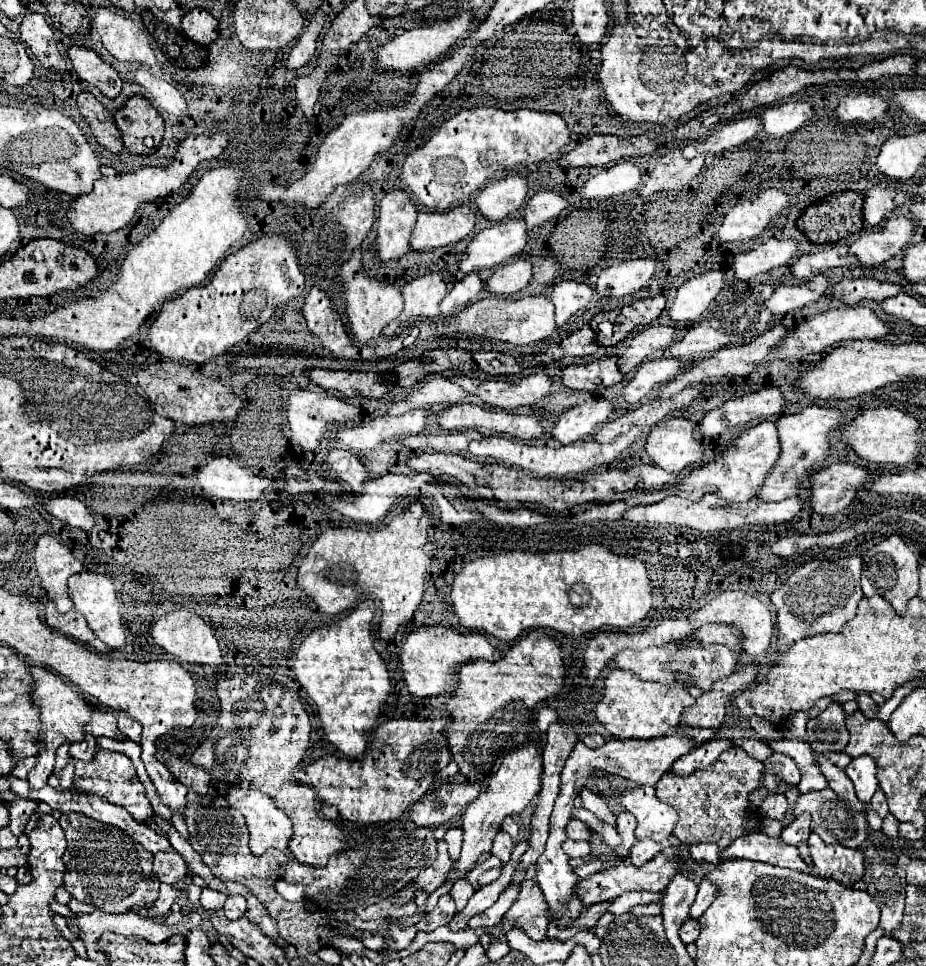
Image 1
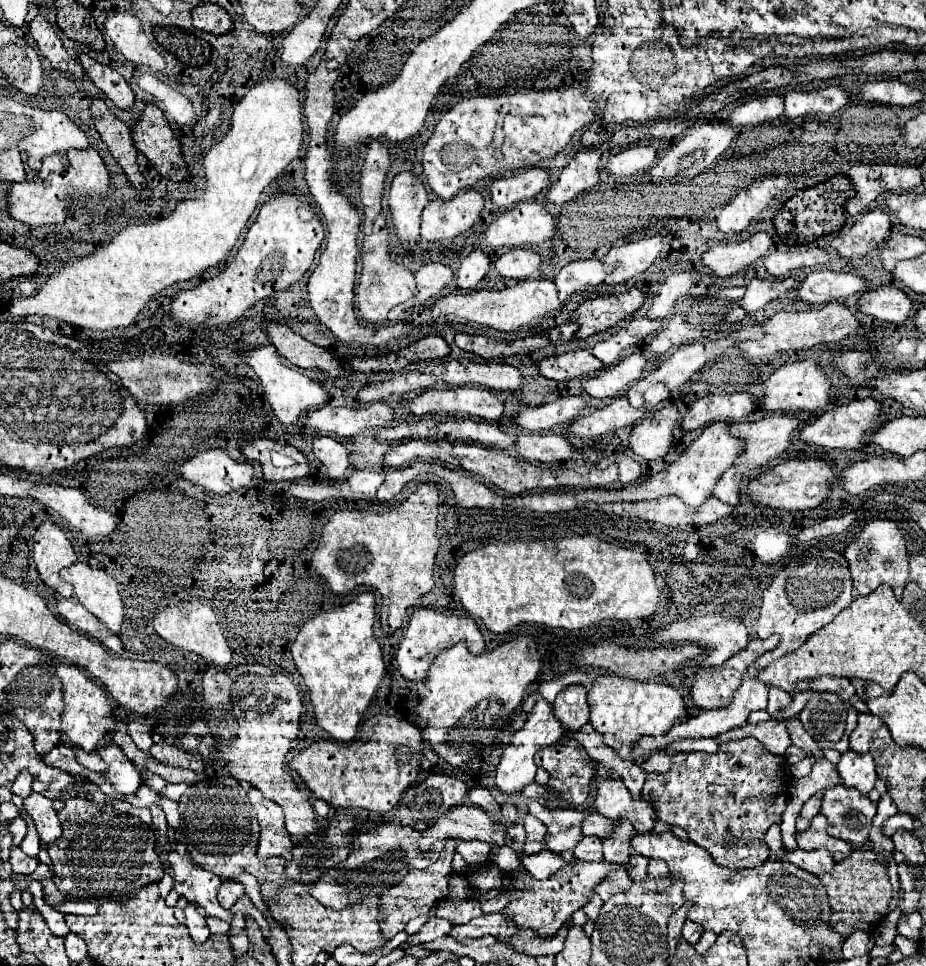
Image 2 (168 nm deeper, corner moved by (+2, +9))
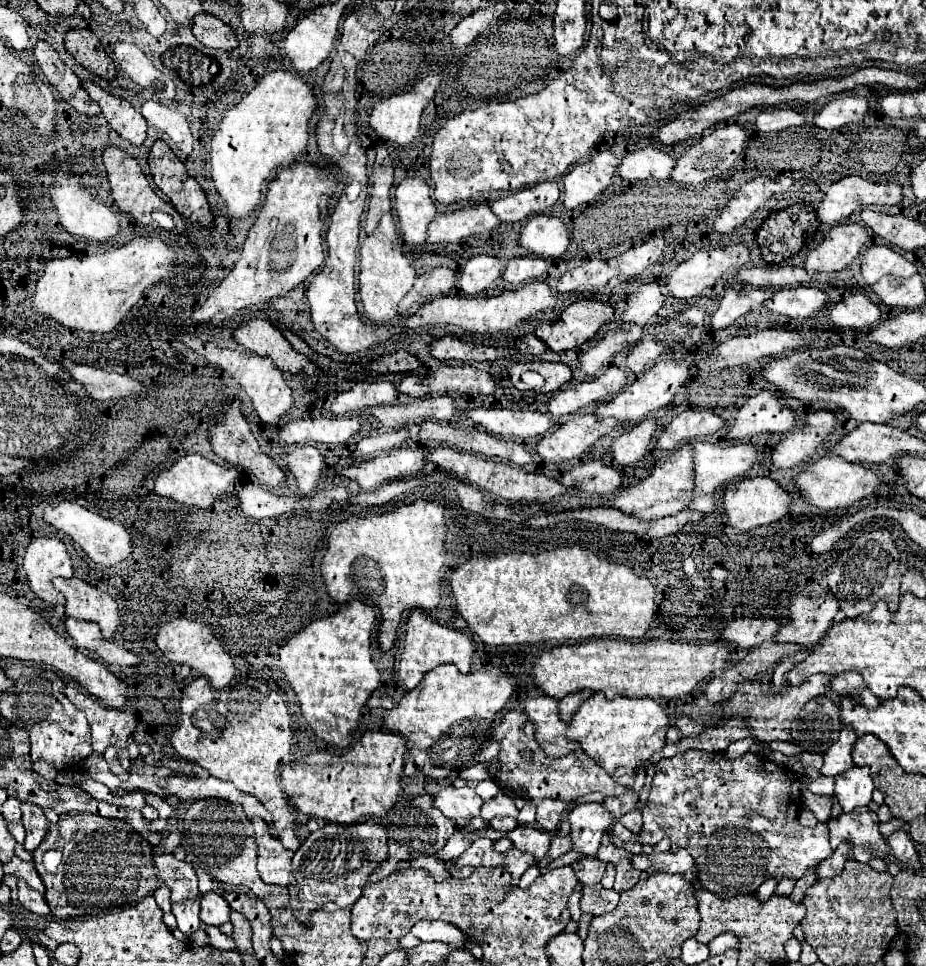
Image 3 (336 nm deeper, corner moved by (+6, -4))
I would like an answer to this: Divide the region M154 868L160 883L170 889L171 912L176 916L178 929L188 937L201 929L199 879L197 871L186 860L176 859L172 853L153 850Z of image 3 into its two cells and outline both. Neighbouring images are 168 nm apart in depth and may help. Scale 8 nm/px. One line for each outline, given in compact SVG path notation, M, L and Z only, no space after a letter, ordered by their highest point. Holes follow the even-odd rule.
M155 848L153 854L156 876L159 877L160 883L166 884L170 889L170 902L199 902L202 898L199 879L191 863L186 860L178 861L172 853L161 852L159 848Z
M194 900L178 904L171 903L171 912L176 916L177 927L189 940L194 932L201 929L200 908L200 903Z

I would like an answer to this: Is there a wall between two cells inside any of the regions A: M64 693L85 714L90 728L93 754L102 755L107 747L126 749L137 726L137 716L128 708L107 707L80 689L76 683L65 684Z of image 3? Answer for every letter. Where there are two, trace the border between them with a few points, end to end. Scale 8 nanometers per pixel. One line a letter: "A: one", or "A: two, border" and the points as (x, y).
A: one

